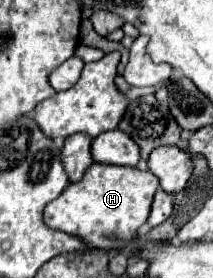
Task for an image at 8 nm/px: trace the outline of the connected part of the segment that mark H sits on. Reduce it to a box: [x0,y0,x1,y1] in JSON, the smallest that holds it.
[45,162,159,252]

